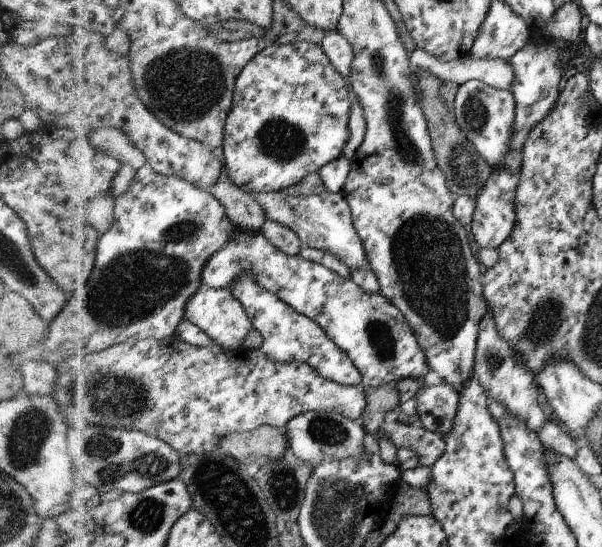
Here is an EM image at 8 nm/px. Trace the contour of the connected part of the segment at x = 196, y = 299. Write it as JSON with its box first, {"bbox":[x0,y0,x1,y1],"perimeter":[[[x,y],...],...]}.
{"bbox":[185,284,255,349],"perimeter":[[[203,284],[197,295],[193,295],[193,299],[189,301],[185,319],[205,329],[213,339],[219,341],[221,347],[230,349],[244,347],[251,331],[255,329],[253,320],[247,313],[247,308],[232,290],[215,289],[207,284]]]}

